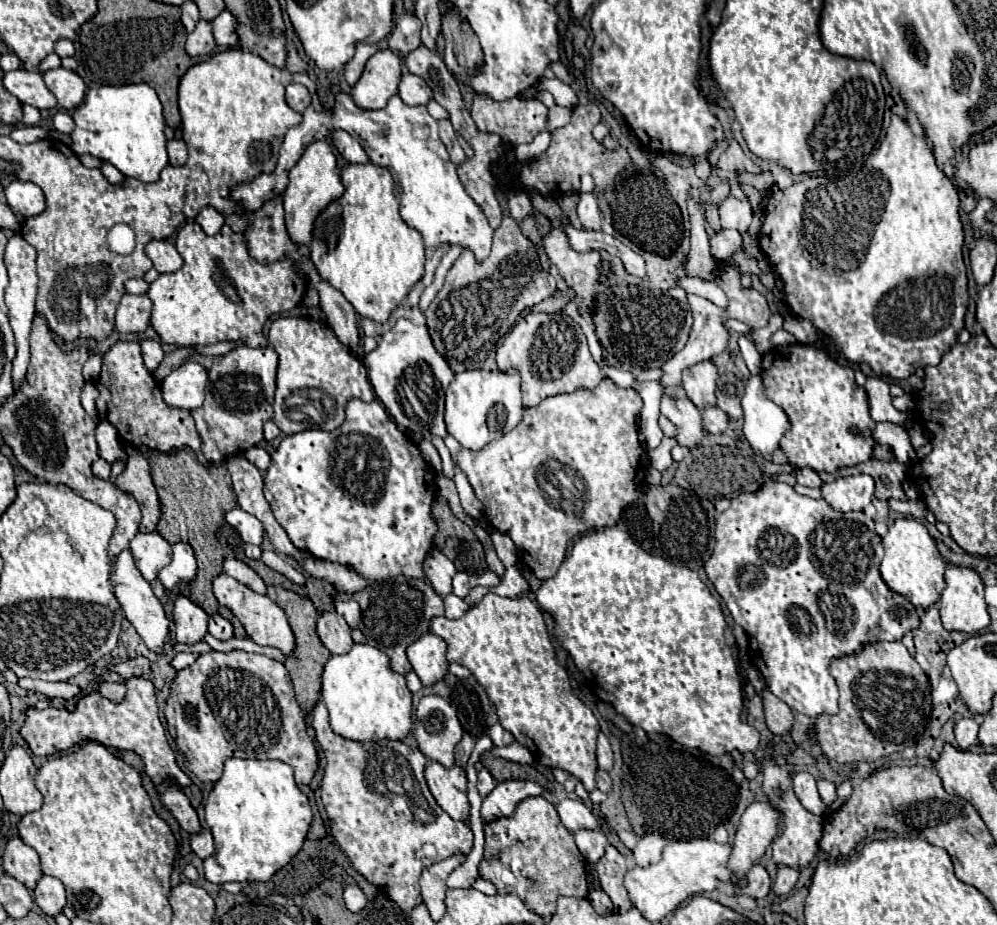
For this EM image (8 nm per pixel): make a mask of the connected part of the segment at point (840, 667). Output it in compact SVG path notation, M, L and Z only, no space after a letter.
M871 642L869 646L863 646L861 650L857 650L857 654L845 654L845 656L835 658L829 666L829 672L833 674L841 696L839 696L839 712L835 716L817 716L817 744L821 746L821 752L827 758L831 758L839 764L845 764L845 762L875 762L881 756L901 752L905 746L915 744L919 740L919 736L925 732L925 726L927 726L927 720L929 720L929 714L931 714L931 684L929 684L927 674L917 664L917 660L909 654L909 650L901 642Z

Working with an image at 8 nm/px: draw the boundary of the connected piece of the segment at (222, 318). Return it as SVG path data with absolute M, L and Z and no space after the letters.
M189 222L177 234L177 252L183 258L183 266L177 272L161 274L151 282L147 296L153 302L151 326L159 334L163 344L177 346L207 346L223 340L241 338L247 346L267 346L263 336L263 324L269 316L289 312L297 306L297 272L289 260L273 264L257 264L245 248L243 234L235 234L227 224L215 234L207 236L199 224Z

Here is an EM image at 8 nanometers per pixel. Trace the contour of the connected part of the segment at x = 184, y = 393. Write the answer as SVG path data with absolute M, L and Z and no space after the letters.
M189 360L179 368L175 368L161 382L163 400L167 406L173 406L173 408L195 410L205 400L205 382L207 382L205 368Z

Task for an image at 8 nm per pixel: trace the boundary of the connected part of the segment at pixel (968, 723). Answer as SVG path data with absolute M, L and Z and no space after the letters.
M961 718L955 724L955 740L961 750L969 750L977 742L977 732L979 724L973 718Z

